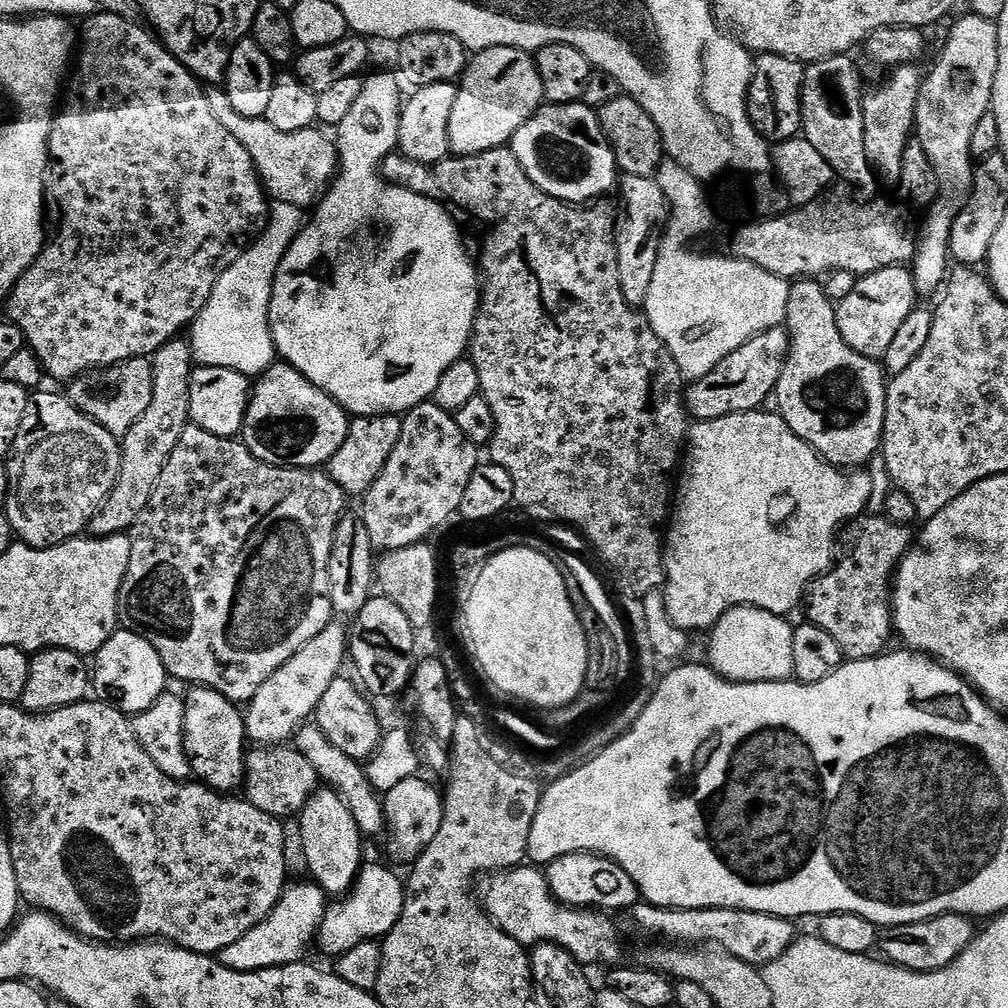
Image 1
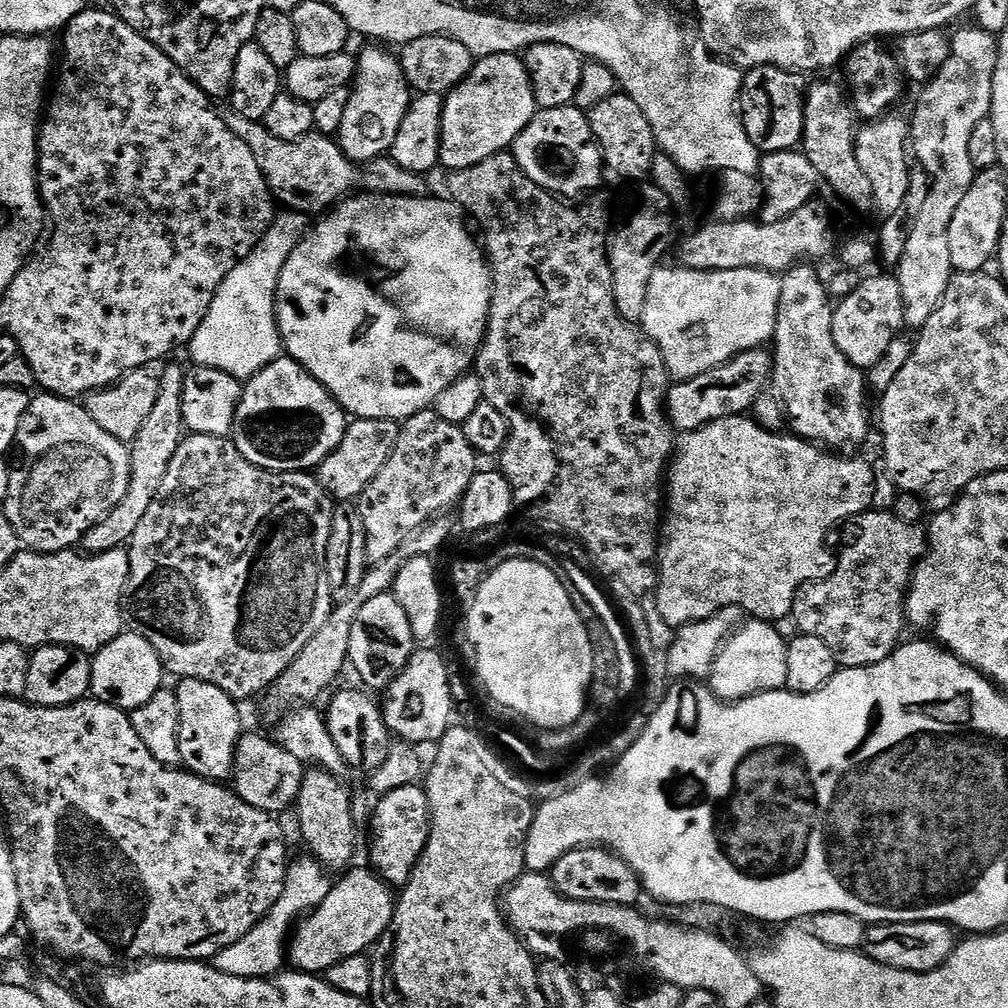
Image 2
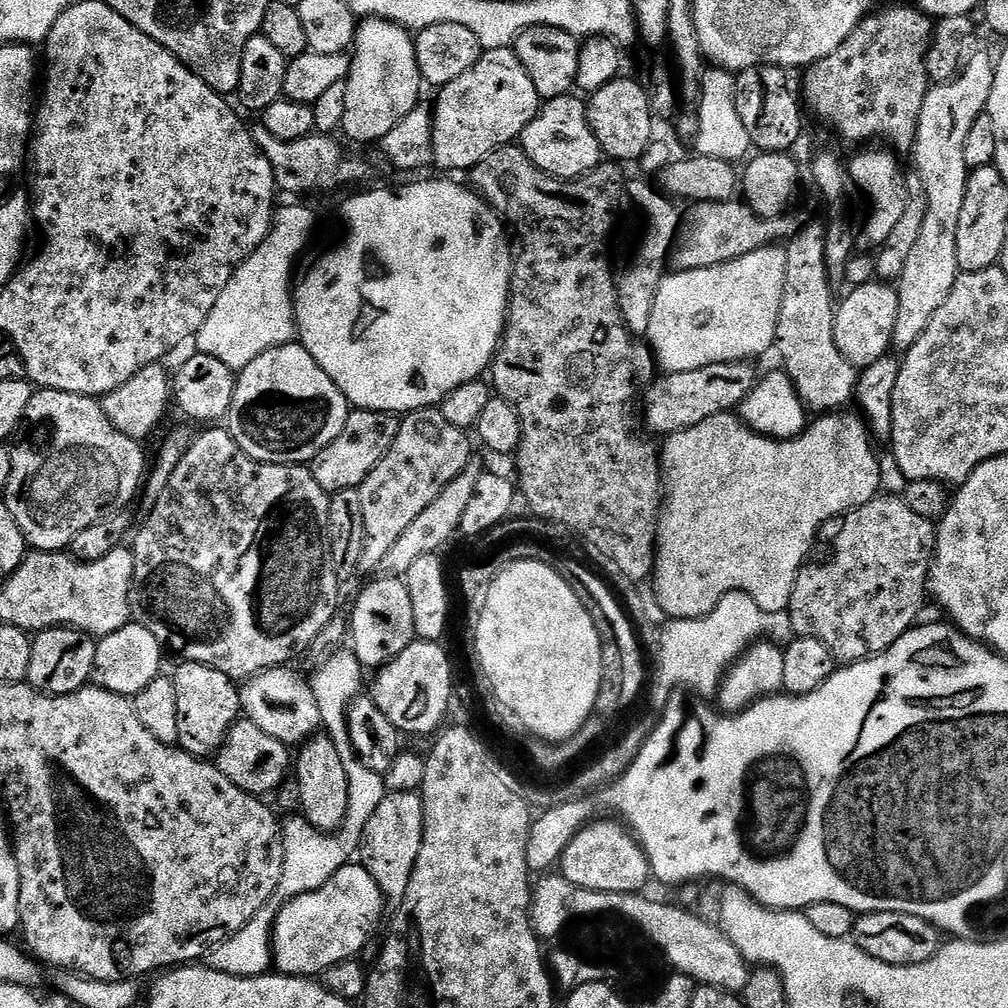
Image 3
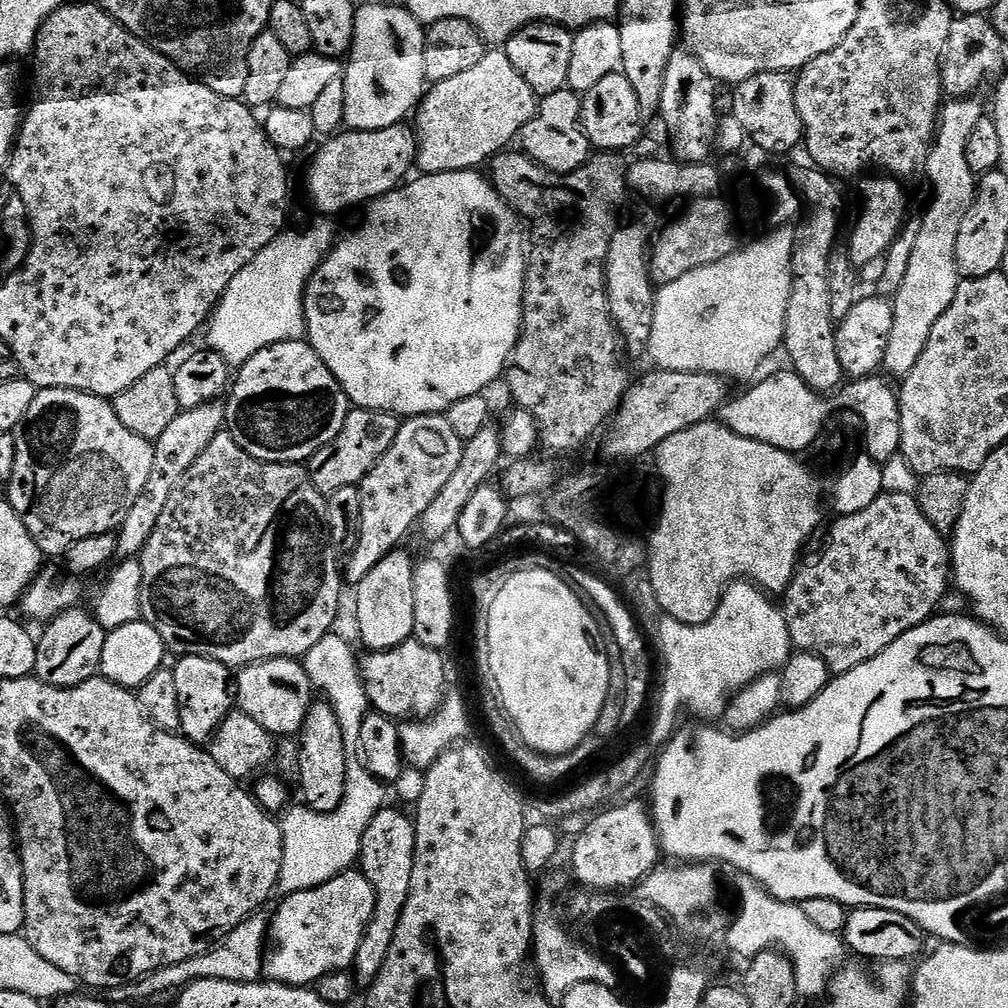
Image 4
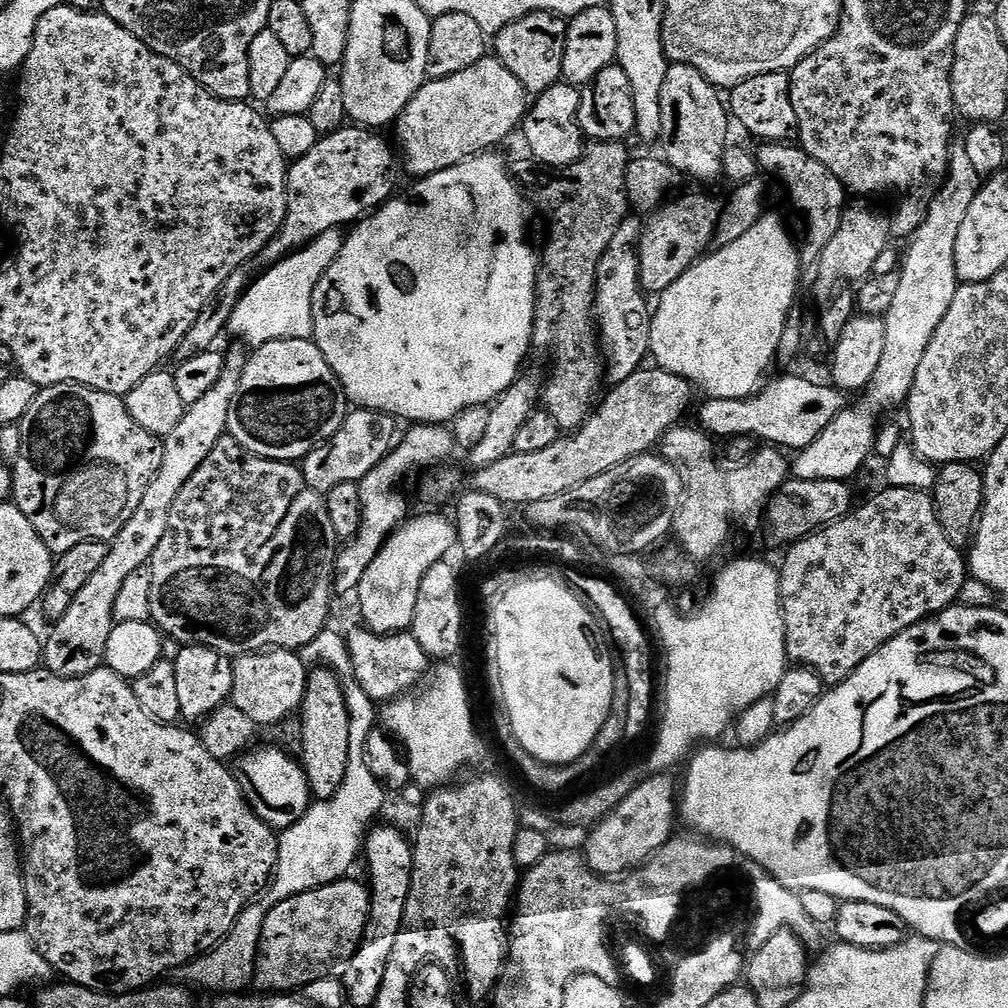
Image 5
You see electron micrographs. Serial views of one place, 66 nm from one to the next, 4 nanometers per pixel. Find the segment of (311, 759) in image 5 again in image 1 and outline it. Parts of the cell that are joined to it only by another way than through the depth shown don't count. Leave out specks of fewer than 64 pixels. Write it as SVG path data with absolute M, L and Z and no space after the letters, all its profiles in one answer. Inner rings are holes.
M320 786L298 813L299 820L300 848L304 851L304 860L308 863L309 874L312 875L309 877L329 897L336 898L347 893L355 885L356 876L365 859L363 858L365 841L354 822L354 814L346 810L346 802L338 798L334 789Z

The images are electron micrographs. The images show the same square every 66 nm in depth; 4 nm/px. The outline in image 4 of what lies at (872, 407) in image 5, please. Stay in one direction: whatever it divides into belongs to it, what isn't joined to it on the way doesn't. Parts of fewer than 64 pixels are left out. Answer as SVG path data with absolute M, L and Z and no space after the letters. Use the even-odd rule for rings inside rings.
M952 98L941 107L926 165L928 180L932 183L932 201L928 204L928 213L920 220L920 233L910 258L910 267L892 304L894 326L890 326L883 366L889 377L903 378L910 374L914 362L922 356L934 322L938 322L938 318L950 310L950 302L954 302L956 287L962 279L956 270L958 230L966 210L970 210L974 202L978 183L977 174L966 162L966 144L974 126L985 114L985 105L983 108L976 98Z

